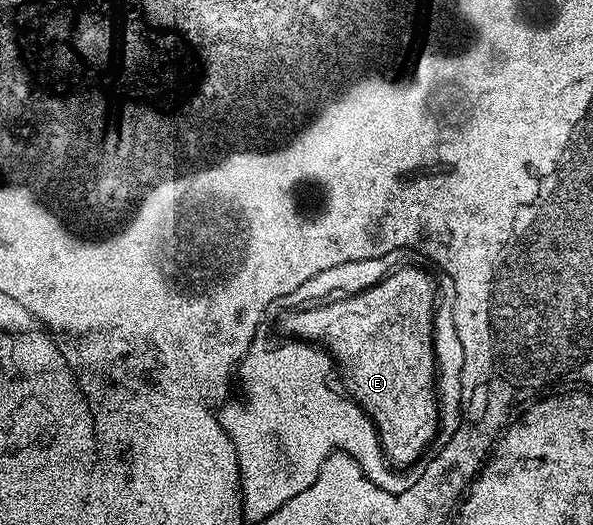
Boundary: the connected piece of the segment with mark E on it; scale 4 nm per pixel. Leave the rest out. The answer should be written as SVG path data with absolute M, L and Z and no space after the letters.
M401 272L401 276L385 280L383 286L342 295L342 300L330 299L316 306L291 310L288 324L281 330L287 336L298 332L323 340L337 352L349 388L377 416L381 436L385 436L385 448L389 448L393 460L420 461L424 448L434 443L429 432L439 431L430 290L428 272L421 276L417 272Z

